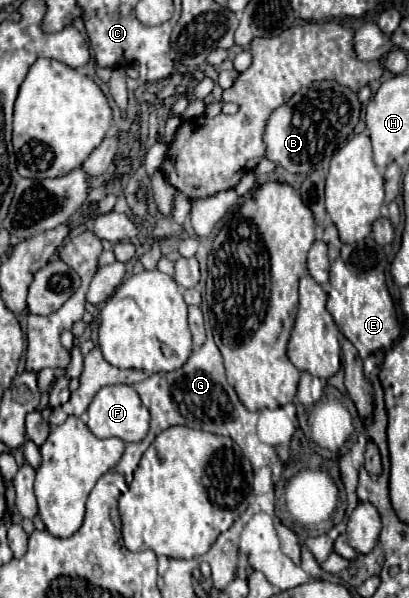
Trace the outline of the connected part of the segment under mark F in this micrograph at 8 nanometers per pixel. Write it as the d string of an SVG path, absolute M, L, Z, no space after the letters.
M108 385L102 387L90 407L88 407L88 427L90 431L104 439L104 437L120 437L126 443L138 443L146 437L148 433L148 423L150 423L150 413L140 401L140 395L130 387L130 385Z

